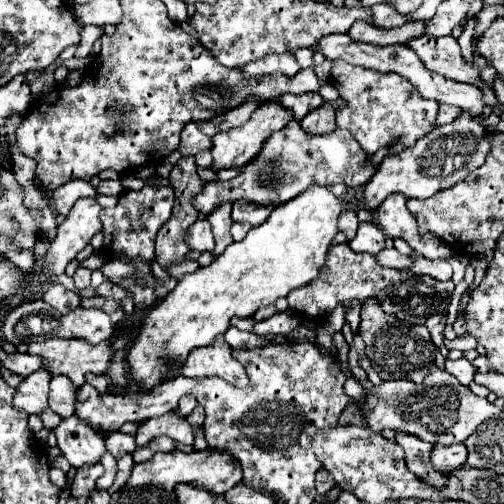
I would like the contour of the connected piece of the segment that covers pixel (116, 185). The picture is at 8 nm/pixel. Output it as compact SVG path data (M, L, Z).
M108 180L108 182L100 182L98 192L108 194L108 196L120 196L124 192L124 188L122 188L122 184L118 180Z

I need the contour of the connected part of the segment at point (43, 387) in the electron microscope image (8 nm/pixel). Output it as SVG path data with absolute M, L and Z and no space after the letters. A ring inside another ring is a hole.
M38 370L28 378L24 378L24 382L16 388L14 408L26 410L28 414L42 414L48 408L46 400L48 400L50 380L52 376L46 370Z

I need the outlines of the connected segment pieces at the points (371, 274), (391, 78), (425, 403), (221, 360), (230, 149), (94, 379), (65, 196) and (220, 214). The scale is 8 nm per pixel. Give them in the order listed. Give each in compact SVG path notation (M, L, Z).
M338 244L328 248L326 264L322 266L322 272L318 274L318 280L312 280L306 284L306 288L298 288L286 296L290 308L308 318L326 318L332 314L338 302L342 302L346 308L354 296L360 300L366 300L368 296L376 296L384 308L386 314L394 314L398 320L404 320L406 324L422 324L430 330L434 344L442 348L442 332L446 326L446 310L450 302L450 284L434 280L430 276L416 276L410 270L394 270L394 268L382 268L374 256L370 254L358 254L348 248L348 244Z
M336 60L332 62L332 84L346 102L346 106L336 112L338 128L350 130L368 154L394 144L402 144L406 148L414 146L418 138L426 136L426 132L436 126L434 120L438 114L438 102L422 98L420 92L398 74L382 74Z
M434 366L422 384L414 384L408 380L390 380L380 386L366 388L366 402L356 402L364 414L366 426L372 432L396 430L410 432L430 444L450 446L456 442L464 442L480 422L486 418L498 416L502 408L494 406L488 398L476 396L468 386L458 384L454 376L450 376L444 368Z
M218 336L210 346L194 348L182 368L184 370L180 372L184 372L188 378L218 376L238 388L244 388L248 384L248 376L242 364L234 360L232 348L224 342L224 336Z
M268 100L266 104L262 104L262 108L256 108L252 112L250 120L244 126L238 126L228 132L218 132L212 138L212 156L214 156L212 170L218 172L222 168L242 168L242 164L246 164L246 160L254 160L254 156L262 150L264 140L268 140L276 130L286 128L286 124L292 118L294 116L290 116L288 108L282 108L282 104L278 104L276 100Z
M88 374L88 376L86 376L86 382L88 382L90 386L94 386L100 394L104 394L106 388L108 388L108 376L106 376L106 374L100 374L100 376Z
M70 180L52 192L50 202L58 214L66 216L70 212L70 208L76 204L76 200L82 196L92 198L92 196L96 196L96 190L92 188L92 184L88 180Z
M222 204L222 208L216 208L216 212L212 212L208 216L208 222L212 224L212 234L216 240L216 248L214 248L214 256L220 256L224 252L224 248L234 242L232 234L230 234L230 226L232 226L232 218L230 218L230 208L232 204Z

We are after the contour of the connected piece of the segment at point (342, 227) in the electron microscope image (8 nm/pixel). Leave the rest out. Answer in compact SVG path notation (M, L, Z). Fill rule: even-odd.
M346 210L340 214L340 220L338 220L338 230L344 232L348 236L348 240L356 234L356 228L358 228L358 218L356 218L356 212L352 210Z

